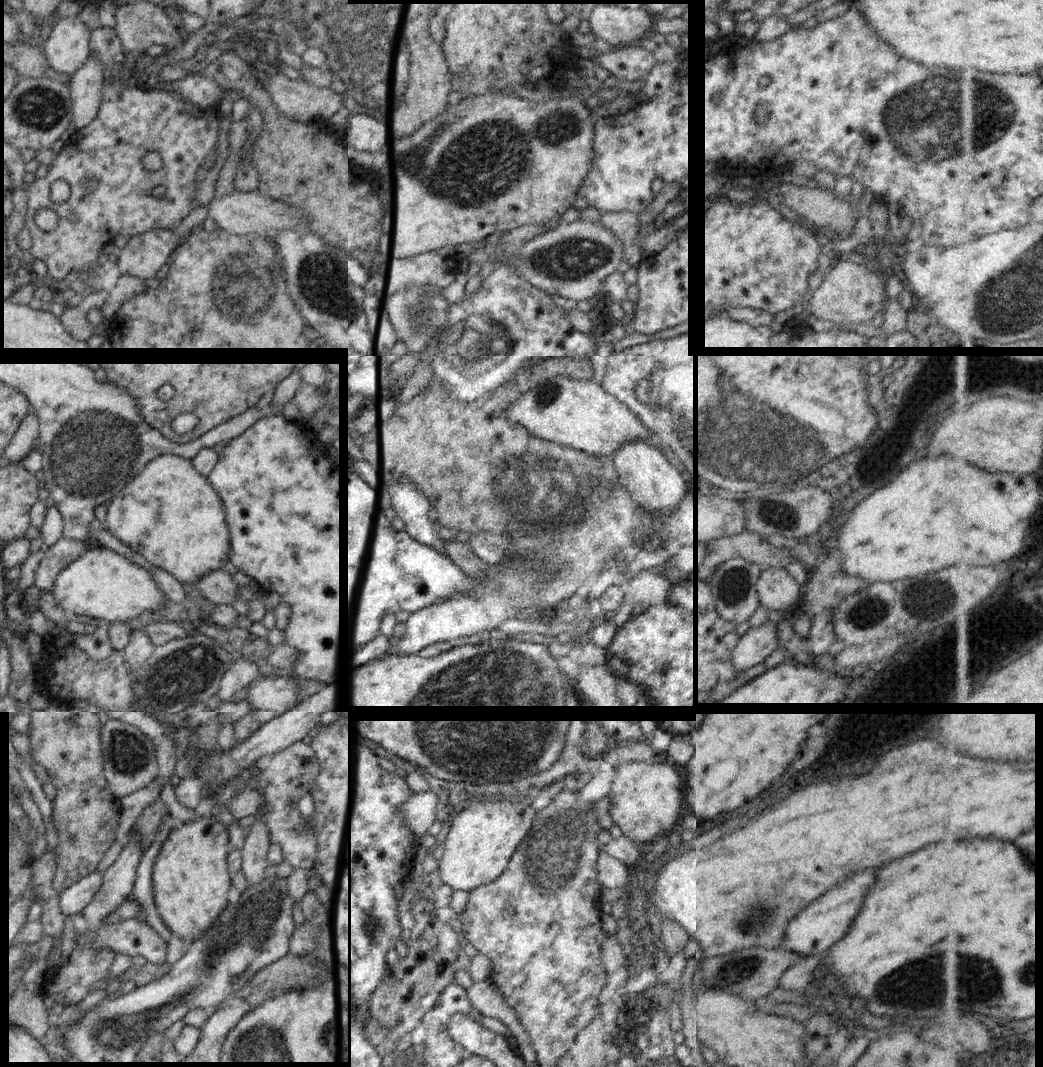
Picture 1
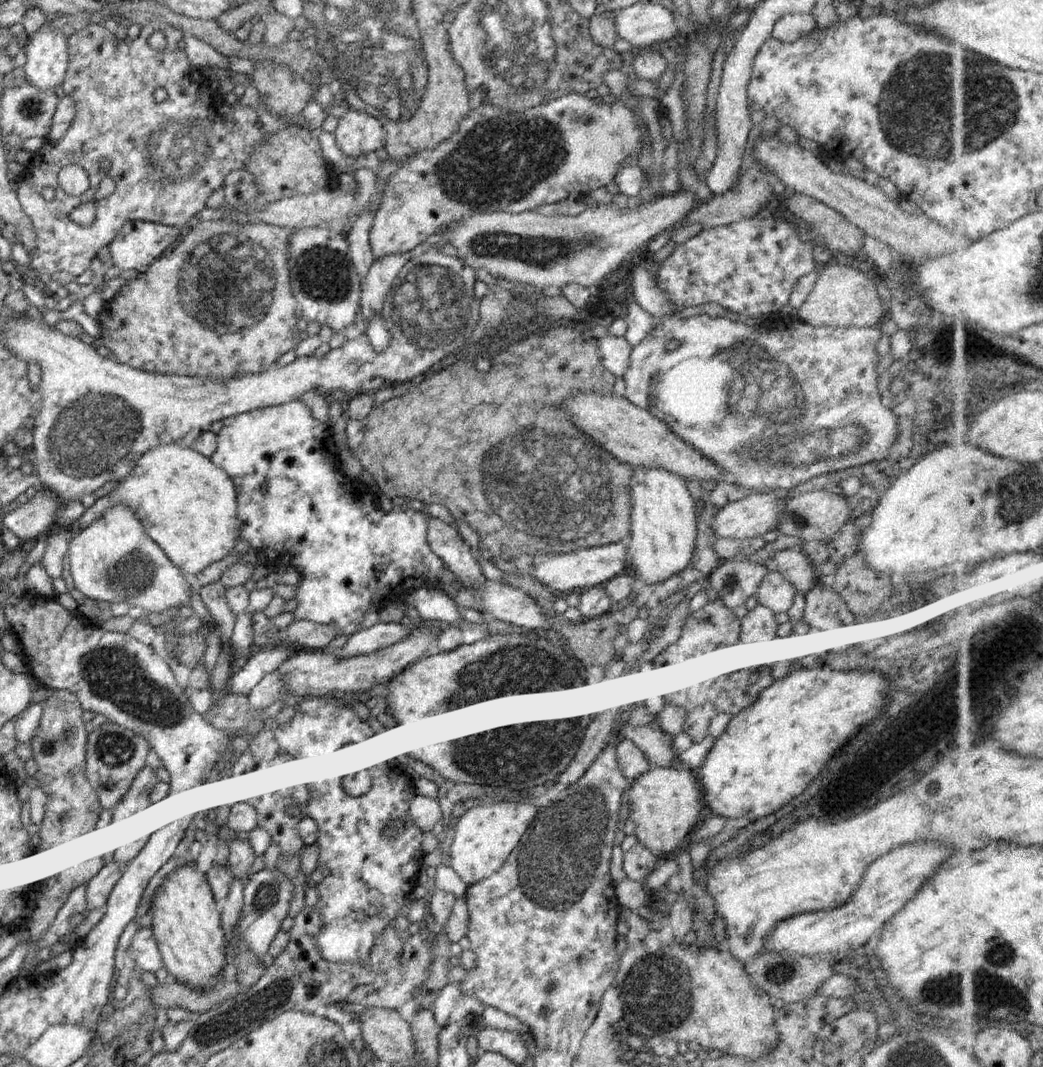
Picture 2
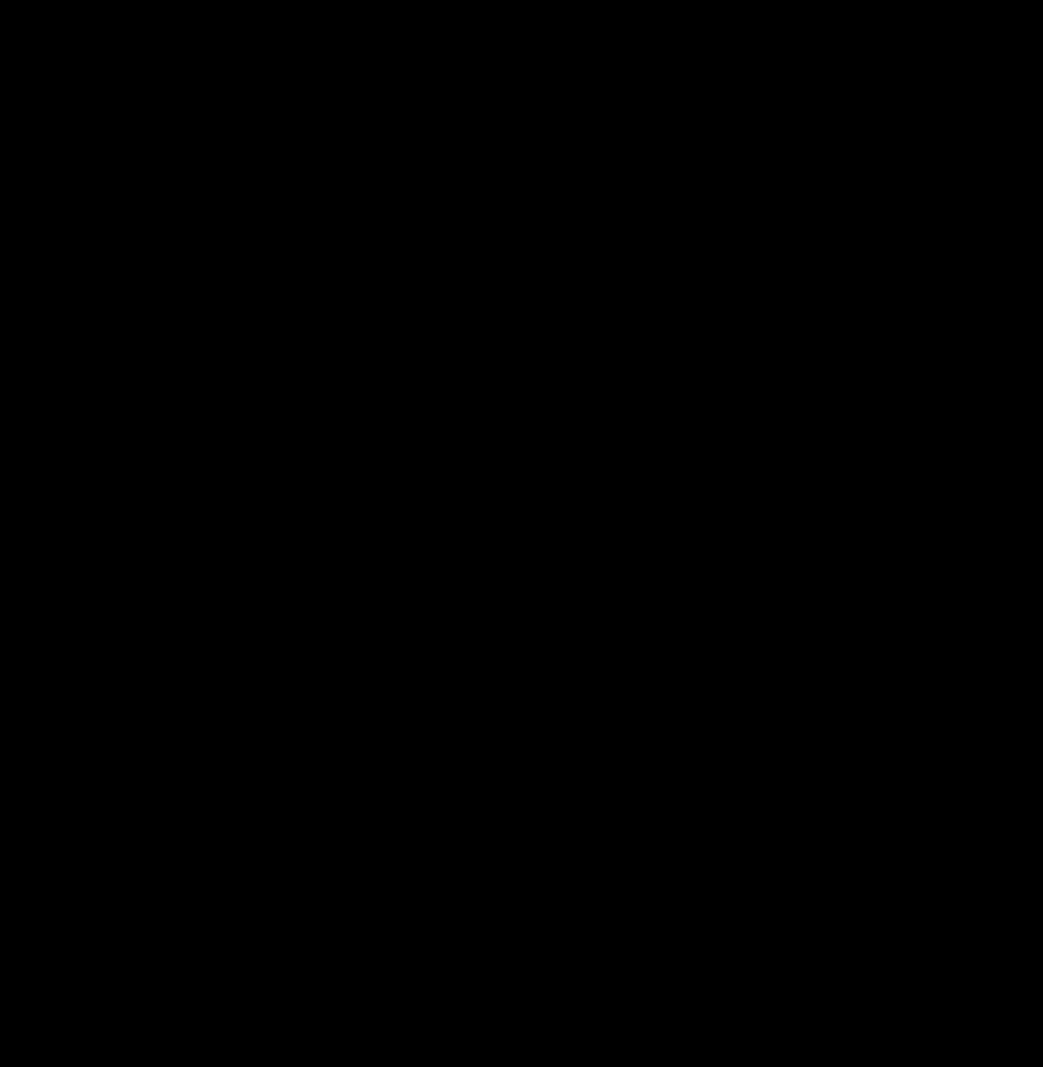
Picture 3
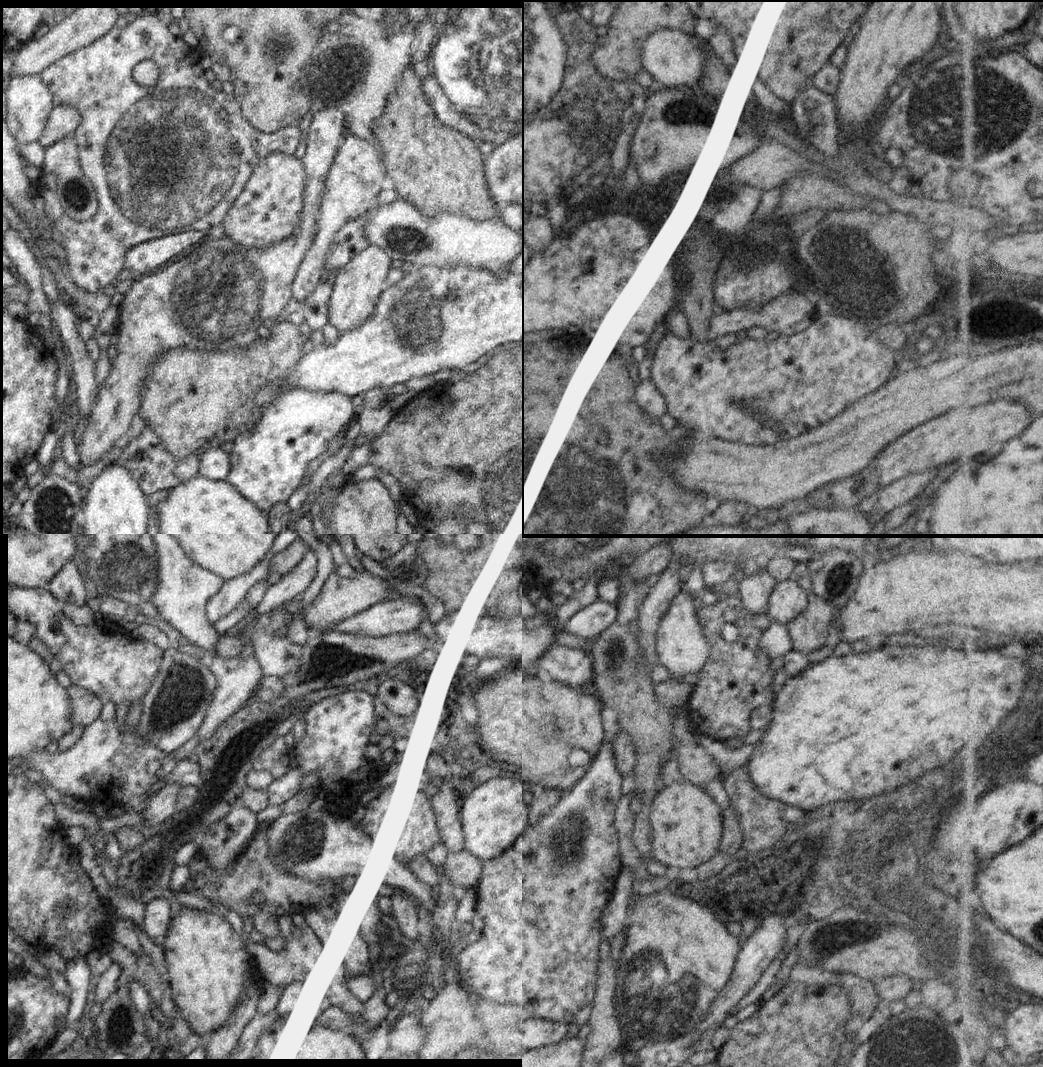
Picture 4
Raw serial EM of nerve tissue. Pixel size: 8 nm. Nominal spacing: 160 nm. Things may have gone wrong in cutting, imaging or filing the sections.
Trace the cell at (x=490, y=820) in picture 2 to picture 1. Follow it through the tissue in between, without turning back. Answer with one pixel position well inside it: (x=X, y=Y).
(x=483, y=835)

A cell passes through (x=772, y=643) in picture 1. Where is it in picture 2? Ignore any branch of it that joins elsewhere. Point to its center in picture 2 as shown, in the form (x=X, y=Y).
(x=758, y=630)

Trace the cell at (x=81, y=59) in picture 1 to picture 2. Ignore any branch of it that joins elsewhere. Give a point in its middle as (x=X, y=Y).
(x=46, y=52)

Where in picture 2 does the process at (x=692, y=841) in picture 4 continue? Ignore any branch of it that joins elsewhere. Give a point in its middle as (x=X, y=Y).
(x=666, y=806)

